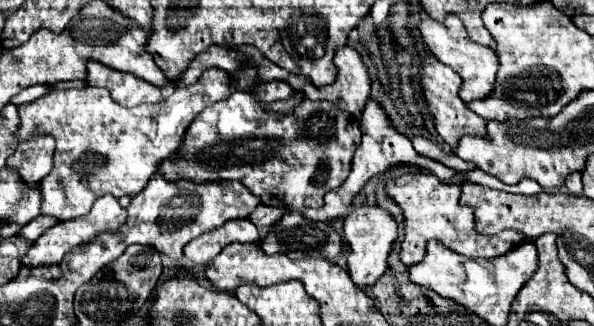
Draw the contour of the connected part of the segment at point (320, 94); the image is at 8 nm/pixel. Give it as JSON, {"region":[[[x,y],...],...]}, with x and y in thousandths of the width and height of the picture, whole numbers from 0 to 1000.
{"region":[[[579,141],[566,160],[562,196],[569,209],[569,233],[556,264],[532,270],[515,239],[498,239],[502,264],[498,252],[492,252],[492,264],[512,282],[512,294],[522,307],[562,313],[572,337],[589,350],[609,344],[626,282],[626,239],[620,202],[609,190],[609,172],[589,141]]]}

